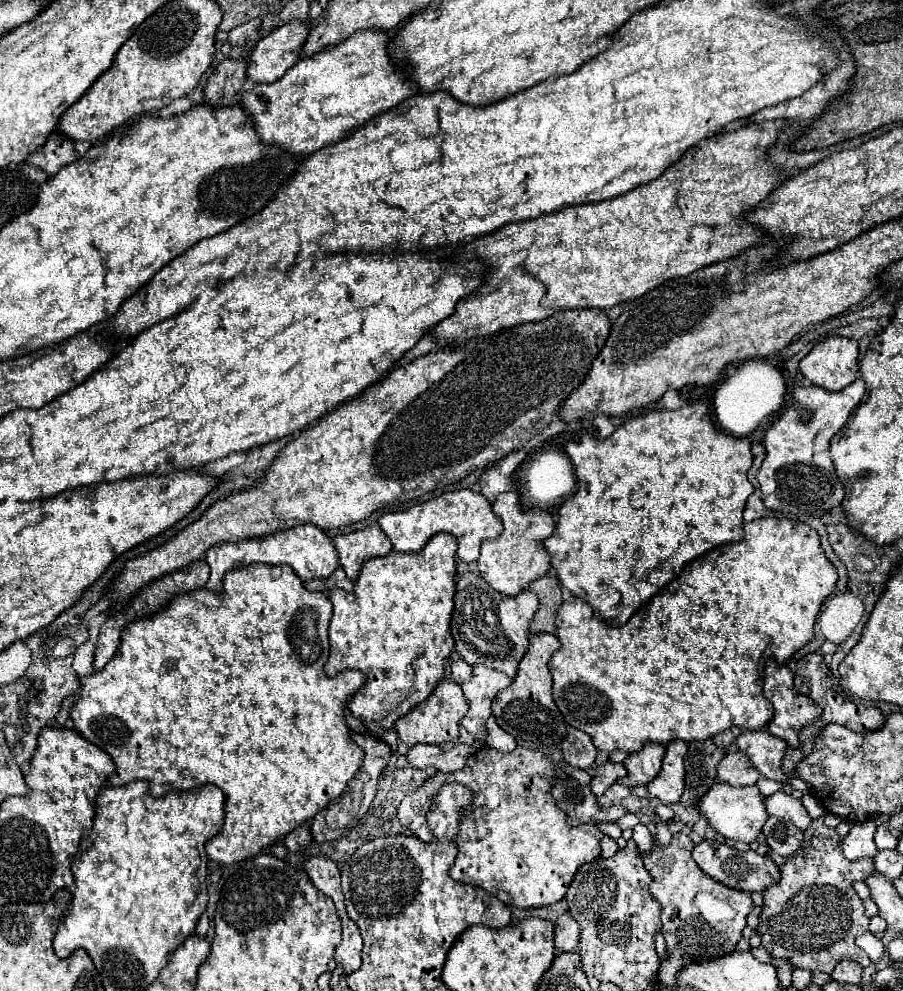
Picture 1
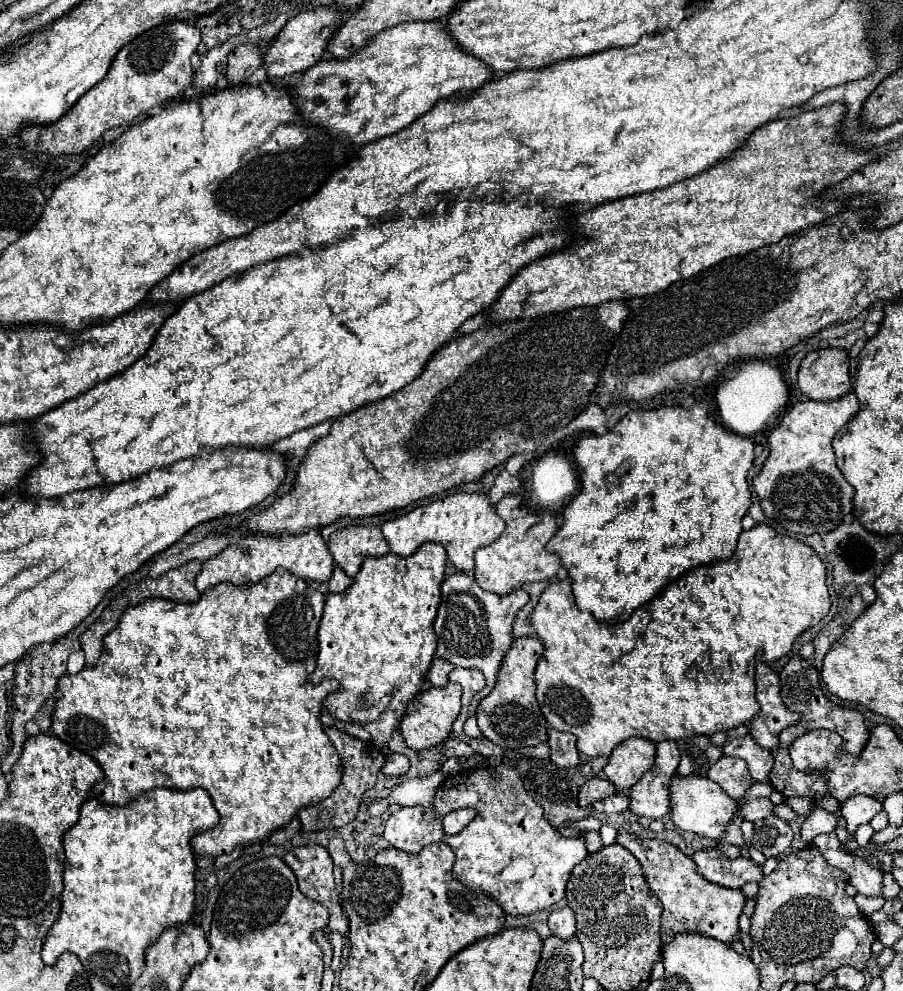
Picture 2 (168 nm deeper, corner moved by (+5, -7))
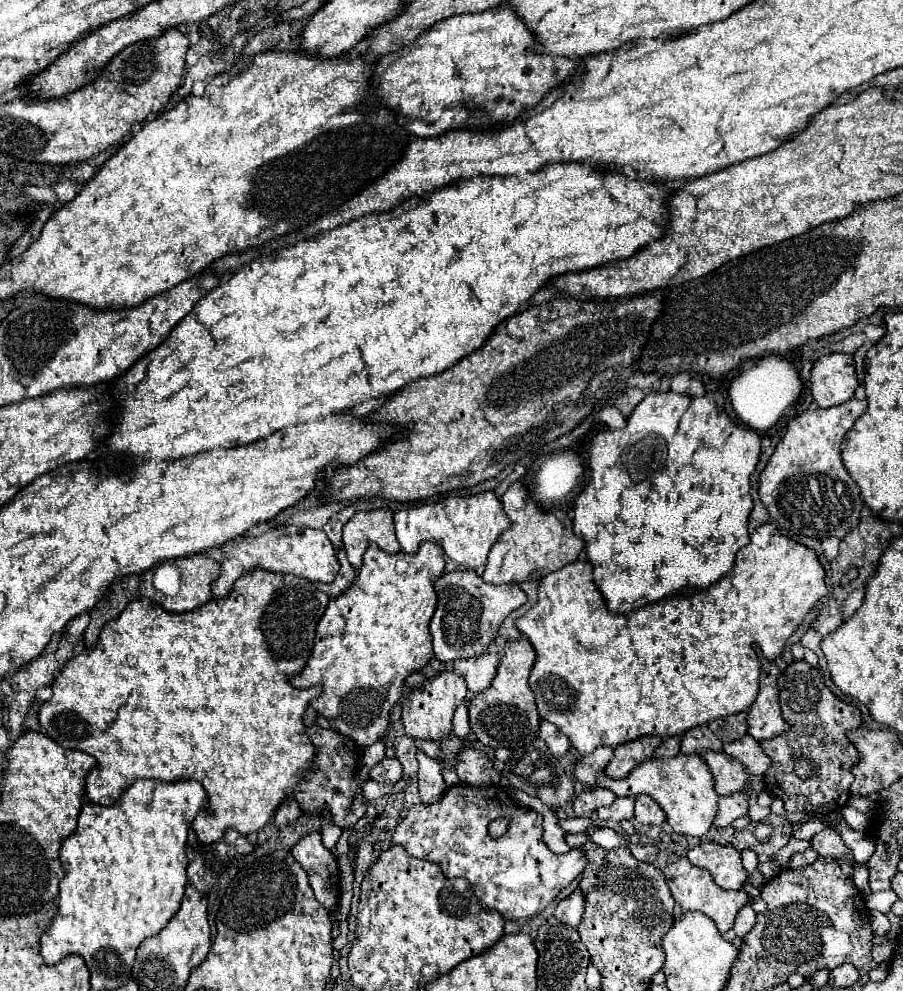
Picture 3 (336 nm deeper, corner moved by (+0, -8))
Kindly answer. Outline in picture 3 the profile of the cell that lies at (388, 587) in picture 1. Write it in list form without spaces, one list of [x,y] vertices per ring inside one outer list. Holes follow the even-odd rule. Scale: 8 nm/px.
[[[421,543],[415,555],[407,555],[403,551],[389,555],[377,549],[377,545],[369,545],[353,585],[337,599],[329,601],[327,611],[317,625],[313,657],[307,661],[305,669],[291,679],[295,687],[323,685],[323,695],[313,699],[311,705],[319,711],[319,715],[331,719],[333,729],[363,747],[379,741],[389,731],[389,713],[401,697],[405,679],[411,673],[421,671],[433,657],[429,633],[429,621],[437,605],[437,593],[433,585],[443,575],[443,571],[445,553],[437,543]]]

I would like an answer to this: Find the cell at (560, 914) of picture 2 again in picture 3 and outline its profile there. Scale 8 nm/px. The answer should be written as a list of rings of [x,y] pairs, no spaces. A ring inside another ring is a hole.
[[[577,889],[575,893],[571,893],[567,899],[563,899],[553,915],[557,917],[557,921],[563,921],[571,927],[577,927],[581,923],[581,915],[583,915],[583,905],[585,905],[585,899],[583,899],[583,893]]]

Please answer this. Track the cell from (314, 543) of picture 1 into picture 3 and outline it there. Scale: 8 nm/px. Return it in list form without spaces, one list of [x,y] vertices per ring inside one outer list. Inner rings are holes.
[[[273,527],[259,537],[243,537],[235,545],[227,545],[223,549],[223,557],[225,559],[221,561],[221,575],[211,585],[213,597],[225,597],[231,591],[233,583],[253,569],[301,575],[309,581],[321,583],[333,583],[339,573],[339,561],[335,557],[335,549],[329,537],[321,529],[311,527]]]

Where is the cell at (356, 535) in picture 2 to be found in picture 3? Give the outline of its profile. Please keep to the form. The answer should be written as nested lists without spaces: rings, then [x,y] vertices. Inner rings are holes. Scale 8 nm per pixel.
[[[361,511],[355,513],[343,527],[343,549],[347,551],[347,559],[357,571],[361,567],[361,559],[365,549],[377,543],[379,549],[387,553],[401,551],[397,545],[395,529],[393,529],[393,513],[391,511]]]

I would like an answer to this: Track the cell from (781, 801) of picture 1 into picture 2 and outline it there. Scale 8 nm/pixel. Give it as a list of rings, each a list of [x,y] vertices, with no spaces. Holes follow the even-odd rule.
[[[744,798],[742,804],[738,804],[736,816],[742,816],[748,822],[756,822],[756,820],[762,820],[764,816],[772,814],[772,808],[774,808],[774,804],[768,798],[754,798],[754,800]]]

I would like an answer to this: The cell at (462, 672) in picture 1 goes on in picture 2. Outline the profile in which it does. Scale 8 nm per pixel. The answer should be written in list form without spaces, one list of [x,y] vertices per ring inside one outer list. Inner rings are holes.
[[[436,656],[436,660],[432,660],[432,666],[426,674],[426,680],[432,684],[432,686],[442,686],[448,682],[448,672],[452,672],[452,664],[448,664],[446,660],[440,660]]]

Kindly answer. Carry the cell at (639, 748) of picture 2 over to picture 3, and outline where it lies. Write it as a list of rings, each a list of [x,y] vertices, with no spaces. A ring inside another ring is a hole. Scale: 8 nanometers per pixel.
[[[647,735],[635,741],[623,743],[615,749],[613,759],[605,767],[605,775],[611,779],[625,779],[637,765],[653,757],[653,751],[661,745],[661,737]]]

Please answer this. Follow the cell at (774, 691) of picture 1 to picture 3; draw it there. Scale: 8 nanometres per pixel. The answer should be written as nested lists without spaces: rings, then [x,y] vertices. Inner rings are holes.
[[[767,657],[759,659],[761,659],[761,691],[747,713],[747,723],[749,735],[757,741],[763,741],[785,733],[789,729],[789,723],[785,723],[779,709],[779,689],[777,689],[779,669]]]

